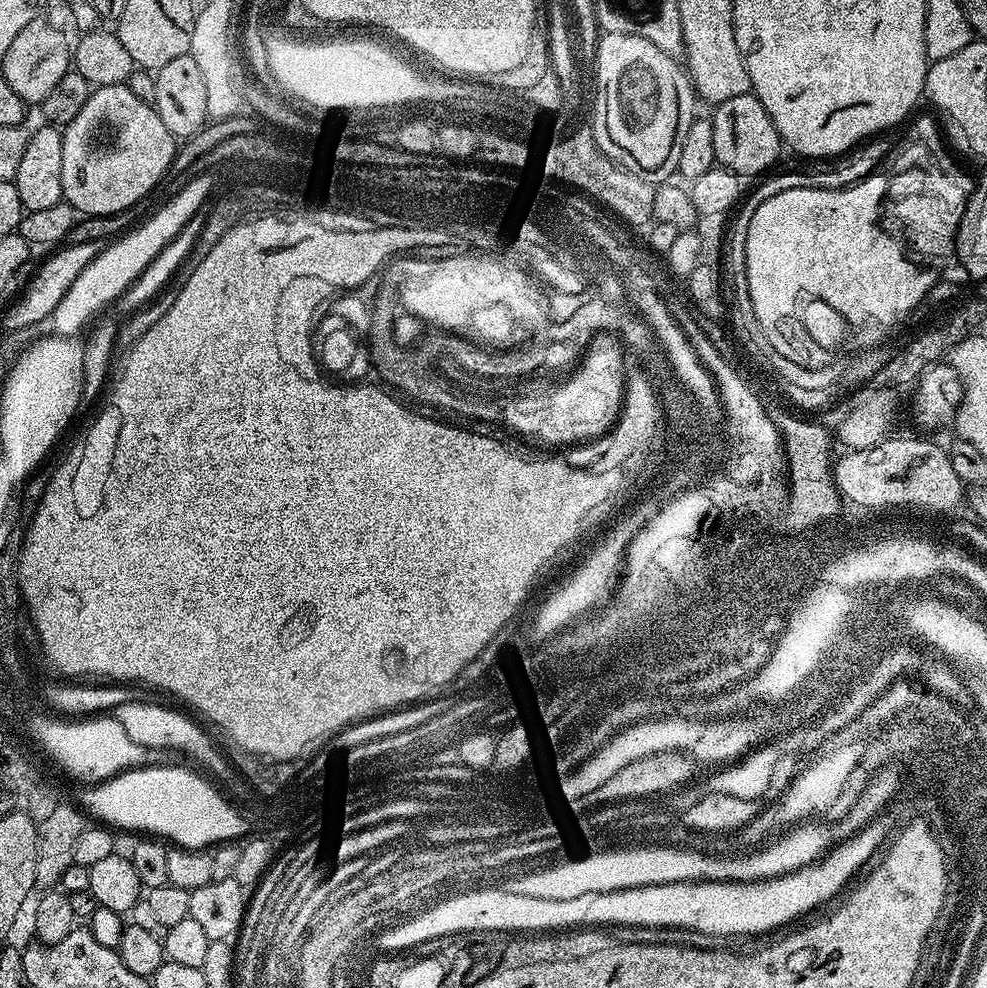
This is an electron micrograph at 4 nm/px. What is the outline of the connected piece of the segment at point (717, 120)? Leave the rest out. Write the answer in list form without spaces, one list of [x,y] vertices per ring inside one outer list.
[[[749,94],[730,98],[726,102],[715,105],[713,112],[716,113],[711,113],[710,119],[714,126],[714,154],[717,165],[730,169],[731,172],[736,173],[741,178],[756,176],[759,172],[762,172],[761,174],[767,173],[769,171],[767,168],[780,156],[782,141],[770,114],[766,114],[766,106],[762,106],[762,102],[758,102],[756,96]]]

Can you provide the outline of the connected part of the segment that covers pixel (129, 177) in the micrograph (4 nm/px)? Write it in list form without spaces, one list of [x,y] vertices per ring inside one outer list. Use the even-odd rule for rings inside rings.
[[[127,83],[111,84],[101,88],[93,87],[82,110],[74,114],[62,131],[62,190],[64,200],[76,207],[84,216],[109,216],[125,212],[127,208],[139,205],[139,200],[159,185],[169,175],[178,151],[178,140],[166,130],[162,118],[158,118],[153,105],[142,102],[134,95]]]

